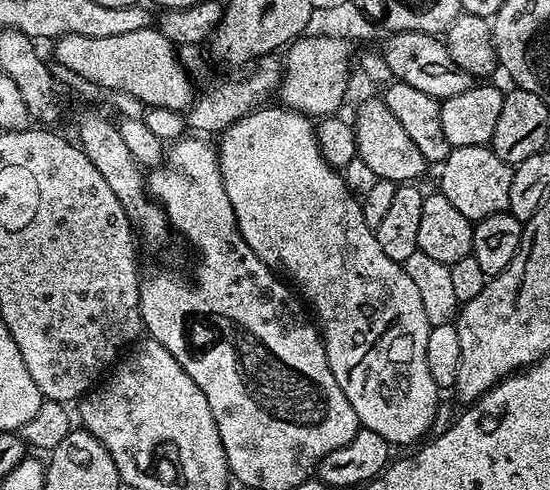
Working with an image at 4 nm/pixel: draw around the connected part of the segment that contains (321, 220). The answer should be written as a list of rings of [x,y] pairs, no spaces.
[[[269,108],[254,109],[243,119],[231,123],[231,127],[227,127],[219,134],[221,142],[216,142],[215,145],[217,158],[221,163],[223,187],[227,191],[227,199],[231,199],[231,207],[235,211],[239,231],[243,235],[243,239],[247,239],[247,247],[251,247],[251,251],[255,251],[255,255],[259,255],[264,261],[270,263],[281,261],[282,267],[289,272],[288,280],[296,286],[300,296],[308,302],[311,309],[311,304],[313,304],[312,312],[319,322],[319,332],[325,342],[327,363],[331,367],[331,375],[335,375],[335,383],[339,383],[339,387],[343,387],[343,391],[347,395],[347,403],[351,403],[351,407],[355,407],[355,415],[360,428],[375,431],[375,435],[383,435],[383,439],[387,439],[390,446],[393,447],[409,445],[412,441],[417,440],[420,442],[437,417],[439,390],[435,379],[431,379],[431,371],[427,367],[427,335],[431,326],[427,319],[427,311],[423,311],[423,299],[419,299],[419,290],[411,280],[411,275],[407,275],[402,262],[387,259],[387,255],[383,255],[383,247],[379,247],[379,239],[374,226],[369,225],[367,219],[363,219],[361,201],[346,185],[344,176],[325,162],[325,156],[321,154],[321,148],[317,145],[317,130],[314,122],[306,114],[298,113],[296,109]]]

